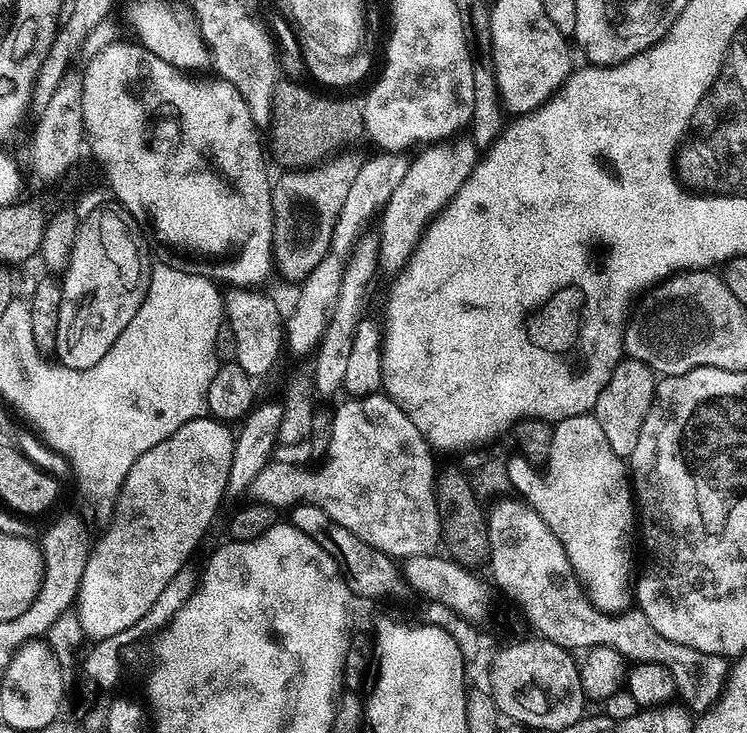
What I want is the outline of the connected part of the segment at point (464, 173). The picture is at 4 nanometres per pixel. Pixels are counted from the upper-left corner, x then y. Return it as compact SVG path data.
M464 138L461 144L456 143L440 142L417 151L417 156L411 157L406 176L395 187L378 220L378 268L381 273L396 274L406 267L433 218L452 201L454 194L458 194L466 178L470 178L476 167L478 149L468 138Z

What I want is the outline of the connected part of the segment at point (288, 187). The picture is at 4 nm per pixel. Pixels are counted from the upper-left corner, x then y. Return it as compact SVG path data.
M348 154L309 170L288 170L272 185L272 254L274 268L288 280L301 282L328 250L331 232L346 192L357 177L361 161Z

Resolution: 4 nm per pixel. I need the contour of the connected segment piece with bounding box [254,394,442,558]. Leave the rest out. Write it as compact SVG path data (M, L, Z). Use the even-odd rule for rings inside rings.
M387 394L345 398L331 413L329 450L324 465L317 472L303 472L292 464L269 462L258 473L254 485L255 499L277 510L293 502L307 502L326 510L338 526L346 526L350 534L358 534L362 542L370 542L379 552L393 558L423 556L441 543L440 515L436 505L433 449L410 418Z

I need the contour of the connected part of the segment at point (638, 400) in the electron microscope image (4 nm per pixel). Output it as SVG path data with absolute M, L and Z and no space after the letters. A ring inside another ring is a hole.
M621 359L614 374L610 374L610 382L606 382L602 394L598 394L594 415L598 426L602 426L602 431L606 433L614 454L622 458L631 458L634 454L634 446L638 446L638 434L642 434L642 422L656 396L657 383L657 373L643 360Z

